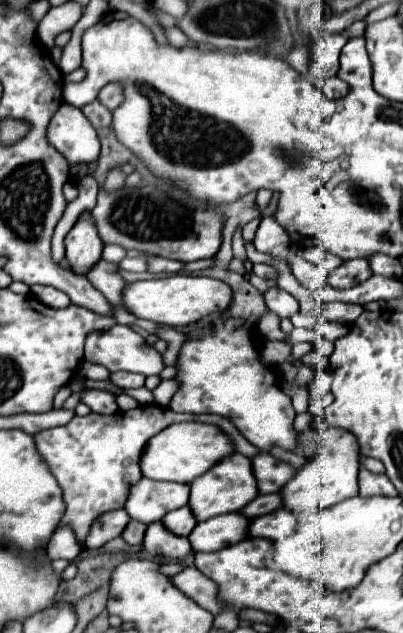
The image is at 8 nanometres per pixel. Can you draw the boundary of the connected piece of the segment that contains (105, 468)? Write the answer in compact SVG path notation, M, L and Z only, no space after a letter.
M158 404L138 406L128 412L120 410L118 414L112 416L104 416L104 414L88 414L82 418L74 416L68 424L42 430L38 436L34 436L38 452L48 462L52 474L56 476L64 492L66 514L60 524L70 524L78 540L84 542L92 522L108 510L122 508L128 498L128 488L142 478L140 458L146 448L146 442L166 426L176 422L188 422L188 420L216 424L232 438L236 452L248 458L254 458L258 454L258 448L246 442L246 438L238 434L236 426L228 418L222 418L218 414L178 414Z

